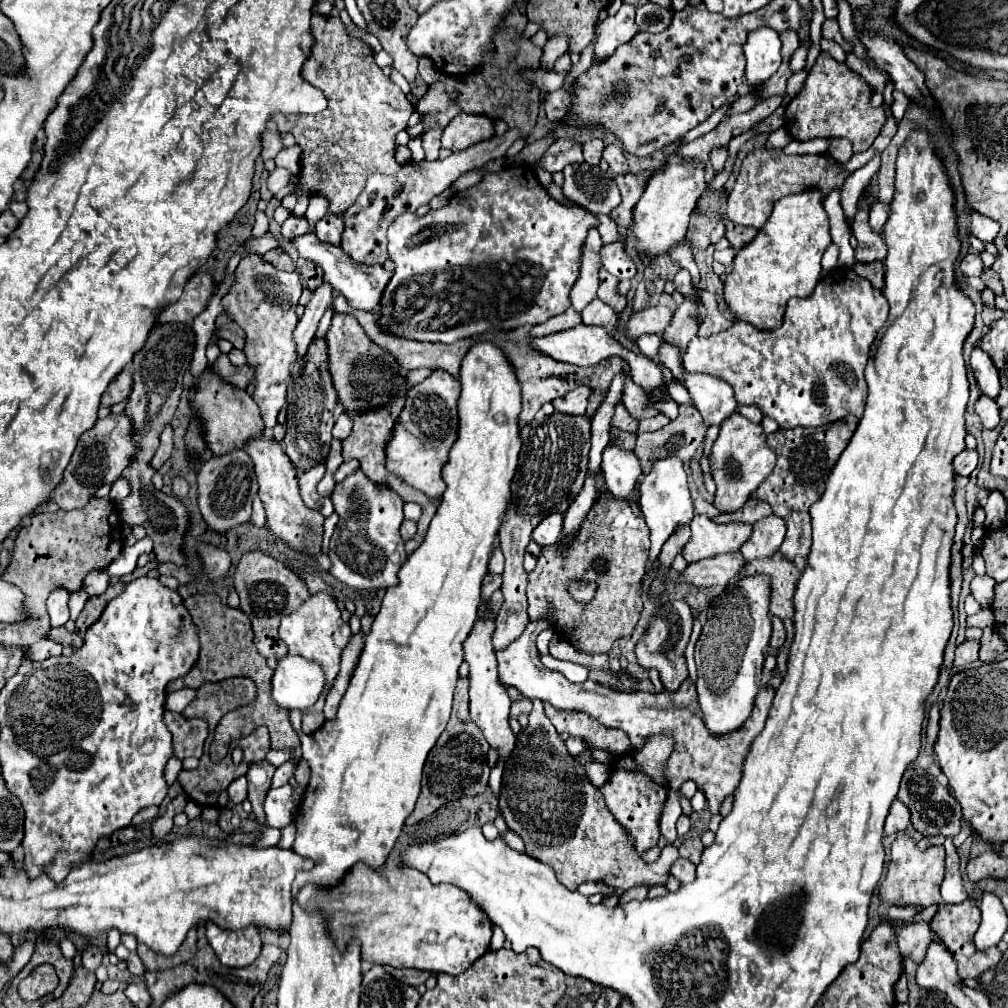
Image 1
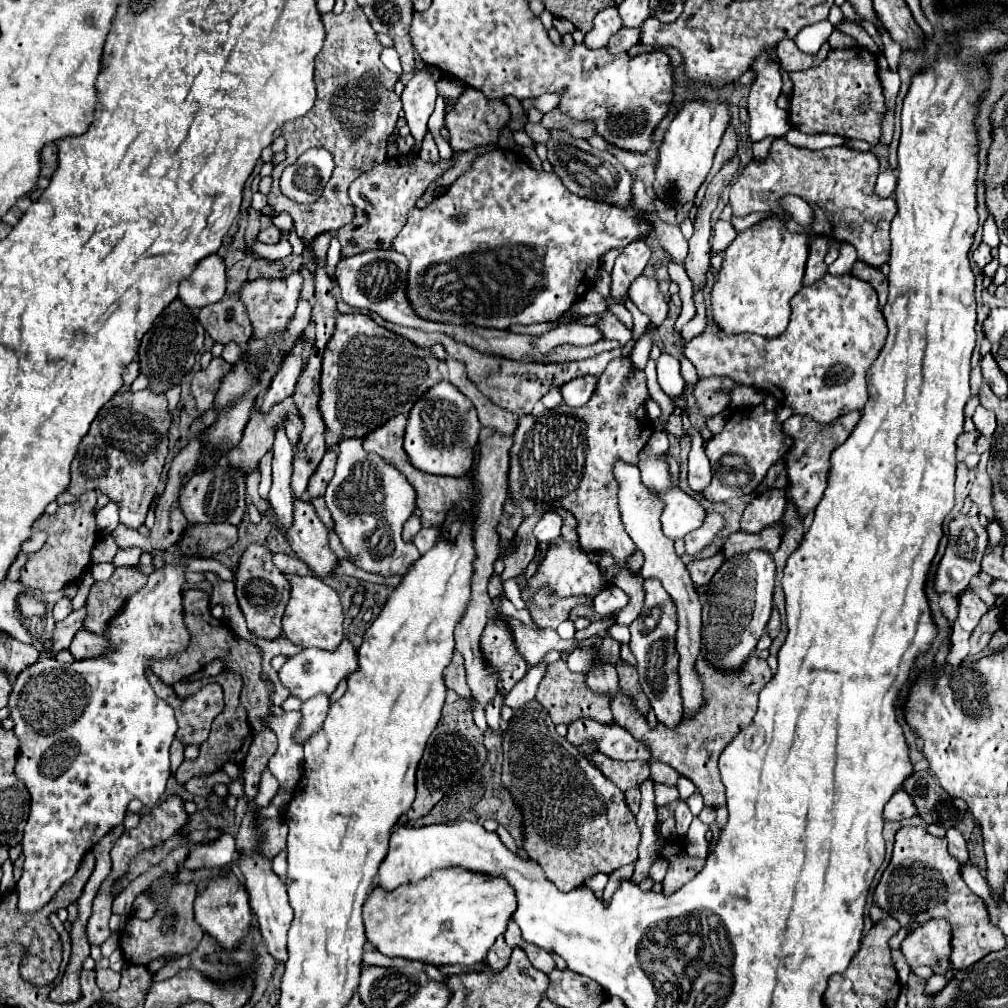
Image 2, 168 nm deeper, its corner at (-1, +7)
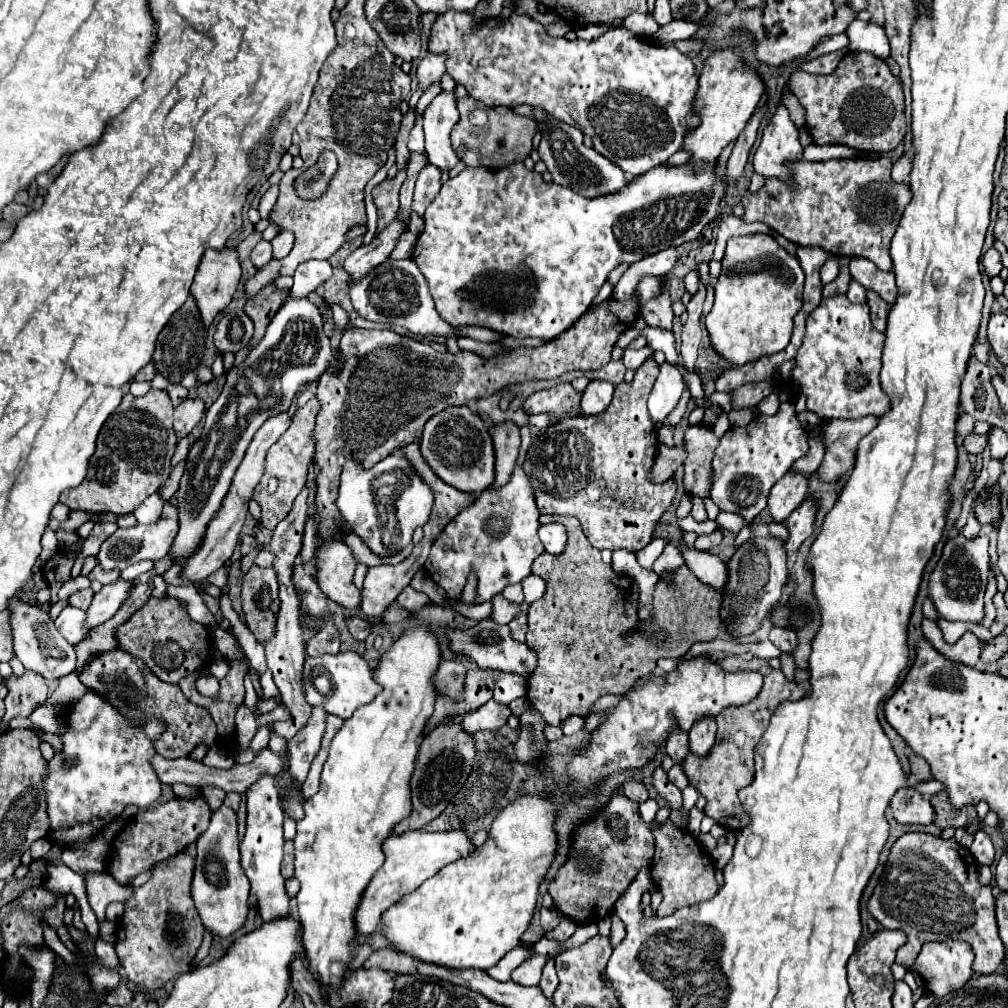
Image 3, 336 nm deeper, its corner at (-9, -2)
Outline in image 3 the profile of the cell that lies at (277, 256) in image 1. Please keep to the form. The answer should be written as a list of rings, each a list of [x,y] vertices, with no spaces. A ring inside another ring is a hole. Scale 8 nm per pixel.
[[[266,286],[260,294],[256,294],[256,298],[248,300],[244,306],[244,312],[250,316],[250,320],[254,322],[254,336],[248,342],[248,348],[252,350],[260,338],[266,332],[268,322],[272,320],[272,316],[276,314],[276,310],[284,304],[284,298],[288,296],[286,290],[278,290],[276,286]]]

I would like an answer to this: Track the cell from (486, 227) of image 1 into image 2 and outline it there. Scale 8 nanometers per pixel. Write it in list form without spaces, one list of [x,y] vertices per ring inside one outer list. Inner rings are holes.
[[[490,151],[482,157],[478,157],[470,171],[466,171],[464,175],[460,175],[446,191],[446,195],[436,197],[428,207],[424,209],[410,209],[408,219],[404,223],[404,227],[400,229],[400,233],[394,237],[394,249],[402,255],[406,255],[406,259],[410,261],[408,267],[408,299],[418,299],[418,305],[412,303],[414,311],[418,313],[418,317],[434,321],[434,323],[450,323],[450,325],[476,325],[476,327],[492,327],[492,329],[508,329],[510,325],[532,325],[532,323],[544,323],[544,321],[554,321],[558,319],[564,311],[568,311],[586,291],[592,289],[592,281],[598,273],[598,265],[600,265],[600,257],[608,251],[608,249],[622,249],[626,247],[630,241],[638,239],[638,235],[642,233],[650,233],[650,227],[644,221],[634,221],[638,217],[638,211],[634,209],[634,205],[626,211],[616,209],[614,205],[608,203],[598,203],[592,199],[584,199],[578,197],[574,193],[570,193],[562,181],[556,177],[556,173],[546,173],[546,171],[536,171],[532,169],[524,157],[512,153],[512,151]]]

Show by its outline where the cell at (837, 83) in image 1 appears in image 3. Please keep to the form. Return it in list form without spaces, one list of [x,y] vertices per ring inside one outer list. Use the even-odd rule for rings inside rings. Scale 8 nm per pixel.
[[[850,52],[842,58],[836,72],[828,76],[796,70],[788,80],[788,88],[806,108],[806,128],[816,144],[844,144],[866,152],[890,152],[906,134],[902,82],[874,54]]]

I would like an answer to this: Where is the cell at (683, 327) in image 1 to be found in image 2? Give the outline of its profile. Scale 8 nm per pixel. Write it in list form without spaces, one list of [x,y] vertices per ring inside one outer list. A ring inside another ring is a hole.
[[[734,157],[730,163],[726,163],[720,169],[720,173],[708,185],[706,195],[702,199],[702,205],[698,207],[696,221],[694,221],[694,235],[688,241],[690,249],[688,249],[688,255],[684,259],[684,267],[686,267],[690,281],[694,283],[694,291],[700,291],[706,285],[706,271],[710,267],[710,257],[712,257],[712,249],[708,243],[710,229],[712,229],[710,215],[716,209],[716,203],[718,203],[722,189],[732,183],[736,169],[738,169],[738,157]]]

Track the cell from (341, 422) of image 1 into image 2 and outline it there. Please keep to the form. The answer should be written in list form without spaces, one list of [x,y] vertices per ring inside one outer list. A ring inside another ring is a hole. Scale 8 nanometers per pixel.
[[[344,437],[338,443],[338,463],[336,463],[336,475],[328,483],[326,489],[326,505],[330,509],[332,521],[334,521],[334,531],[340,537],[350,561],[372,575],[380,577],[392,577],[392,575],[404,575],[408,565],[420,557],[418,549],[414,543],[404,543],[402,541],[402,525],[406,519],[412,515],[416,507],[416,493],[414,487],[408,483],[408,479],[394,467],[386,465],[378,455],[366,453],[362,449],[360,439],[356,437]]]

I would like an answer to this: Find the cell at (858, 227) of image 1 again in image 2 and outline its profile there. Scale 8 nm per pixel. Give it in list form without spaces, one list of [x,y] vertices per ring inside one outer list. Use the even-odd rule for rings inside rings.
[[[776,139],[770,147],[770,153],[764,161],[752,159],[744,171],[738,175],[730,189],[730,207],[736,217],[746,217],[750,213],[766,213],[766,211],[776,211],[782,215],[782,209],[778,205],[778,199],[782,195],[800,195],[804,197],[812,209],[814,209],[814,225],[812,231],[820,233],[830,239],[830,235],[840,241],[840,243],[852,243],[858,251],[860,261],[868,261],[868,265],[882,267],[888,263],[890,257],[890,221],[892,215],[896,215],[896,201],[894,197],[890,199],[880,199],[874,193],[874,185],[878,179],[878,159],[874,153],[864,153],[858,149],[848,149],[848,147],[830,147],[822,151],[814,149],[802,149],[788,145],[784,139]]]

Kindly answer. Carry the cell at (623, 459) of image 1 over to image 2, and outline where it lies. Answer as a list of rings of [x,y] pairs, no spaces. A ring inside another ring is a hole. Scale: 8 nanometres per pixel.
[[[618,459],[614,463],[614,477],[616,477],[616,483],[618,483],[618,507],[620,507],[620,513],[622,513],[626,533],[630,535],[630,539],[636,543],[636,547],[646,557],[646,563],[644,563],[644,569],[640,571],[640,575],[644,575],[646,579],[658,579],[662,583],[662,587],[666,589],[666,593],[678,605],[676,649],[680,653],[680,687],[682,687],[680,693],[682,693],[682,699],[684,699],[684,717],[690,717],[702,705],[700,679],[698,679],[698,673],[694,669],[694,661],[700,653],[700,625],[702,625],[700,613],[702,613],[702,605],[700,605],[698,593],[694,589],[694,583],[690,579],[690,573],[688,573],[686,565],[674,553],[672,539],[664,537],[664,533],[662,533],[658,517],[660,517],[664,507],[660,505],[660,501],[652,501],[652,497],[648,497],[648,491],[644,489],[644,485],[640,481],[640,469],[636,465],[630,465],[630,463]]]

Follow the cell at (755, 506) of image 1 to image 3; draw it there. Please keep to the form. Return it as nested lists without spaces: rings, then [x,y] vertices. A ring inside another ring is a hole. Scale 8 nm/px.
[[[810,436],[808,442],[810,442],[810,450],[798,462],[792,464],[792,470],[796,470],[796,472],[812,474],[820,466],[820,462],[824,458],[824,444],[822,444],[822,440],[818,436],[814,436],[814,438]]]

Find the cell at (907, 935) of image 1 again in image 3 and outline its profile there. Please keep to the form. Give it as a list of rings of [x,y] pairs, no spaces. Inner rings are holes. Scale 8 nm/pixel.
[[[946,940],[946,942],[928,942],[922,946],[914,966],[910,968],[910,972],[916,978],[916,984],[924,990],[928,990],[934,998],[942,998],[950,992],[960,990],[964,984],[968,984],[968,980],[972,978],[974,970],[972,970],[972,962],[974,962],[974,952],[968,944],[964,942],[956,942],[956,940]]]

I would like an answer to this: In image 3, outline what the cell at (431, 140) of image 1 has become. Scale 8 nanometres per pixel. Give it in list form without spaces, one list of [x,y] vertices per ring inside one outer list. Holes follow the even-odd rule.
[[[424,166],[420,170],[420,176],[414,188],[414,204],[412,204],[412,212],[416,212],[418,216],[424,216],[426,208],[440,192],[440,176],[442,174],[440,170],[436,170],[436,166]]]

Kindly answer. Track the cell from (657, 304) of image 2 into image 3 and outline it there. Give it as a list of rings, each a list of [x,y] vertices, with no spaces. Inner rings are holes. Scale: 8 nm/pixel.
[[[644,276],[638,282],[638,298],[640,298],[640,308],[646,304],[648,298],[658,296],[658,288],[660,288],[660,278],[658,276]]]

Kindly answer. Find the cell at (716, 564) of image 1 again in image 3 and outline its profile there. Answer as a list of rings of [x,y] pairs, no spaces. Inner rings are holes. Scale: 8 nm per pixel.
[[[806,498],[784,522],[790,530],[790,538],[786,540],[786,550],[796,552],[800,544],[814,532],[814,520],[818,512],[818,502],[814,498]]]

